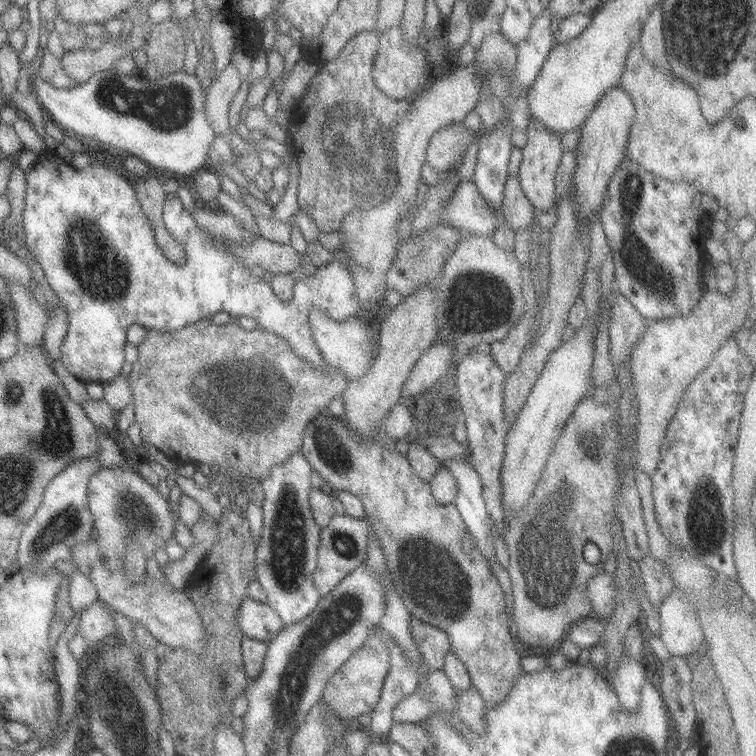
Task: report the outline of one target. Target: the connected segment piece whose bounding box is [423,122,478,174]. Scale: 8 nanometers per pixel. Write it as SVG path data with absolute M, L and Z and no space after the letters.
M463 122L450 123L436 130L424 150L424 161L438 174L461 162L465 147L477 139L478 134L467 130Z

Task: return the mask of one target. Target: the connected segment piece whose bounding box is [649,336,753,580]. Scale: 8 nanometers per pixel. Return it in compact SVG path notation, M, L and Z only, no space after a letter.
M725 339L715 351L711 362L689 382L681 401L667 425L655 470L649 475L652 507L657 526L674 547L698 558L706 567L736 580L732 563L732 457L736 446L739 418L753 367L735 339Z

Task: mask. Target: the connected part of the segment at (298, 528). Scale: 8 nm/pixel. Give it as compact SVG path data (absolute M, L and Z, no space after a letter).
M297 453L287 461L276 464L268 476L259 478L264 499L261 539L254 549L256 581L265 593L264 602L277 614L283 627L311 614L320 599L312 583L320 529L308 503L308 494L312 488L309 484L311 470L307 460Z

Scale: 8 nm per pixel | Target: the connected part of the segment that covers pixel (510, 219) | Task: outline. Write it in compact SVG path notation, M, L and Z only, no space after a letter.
M508 176L505 180L499 206L508 227L519 230L532 226L534 208L522 194L516 177Z

